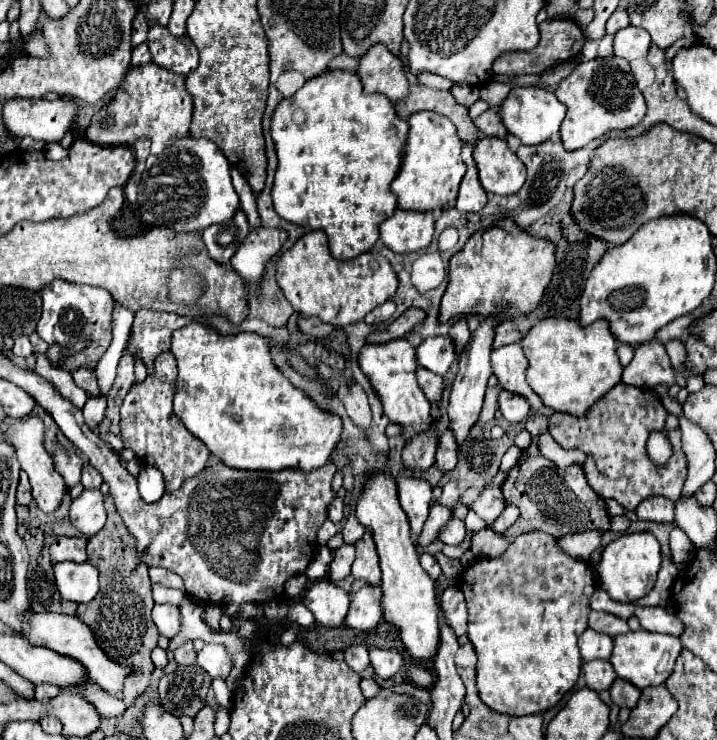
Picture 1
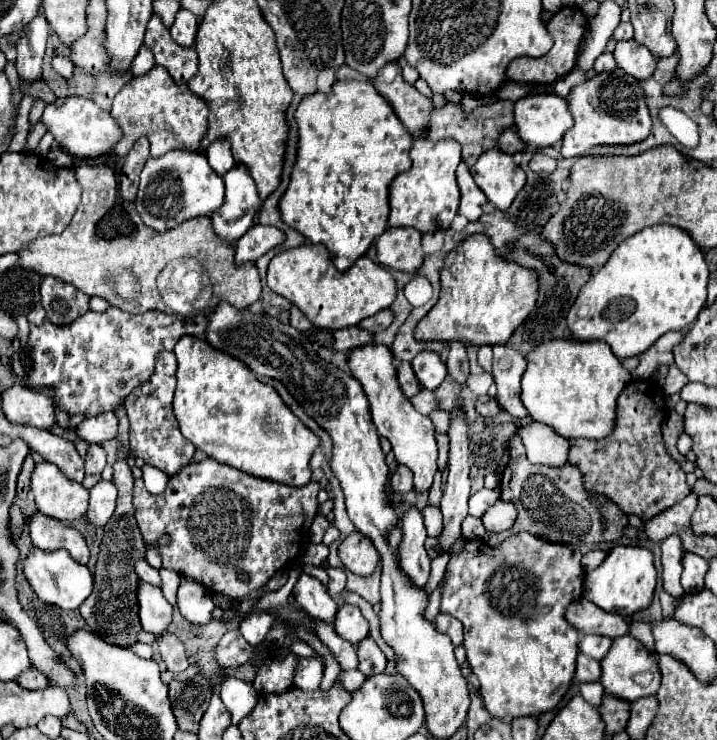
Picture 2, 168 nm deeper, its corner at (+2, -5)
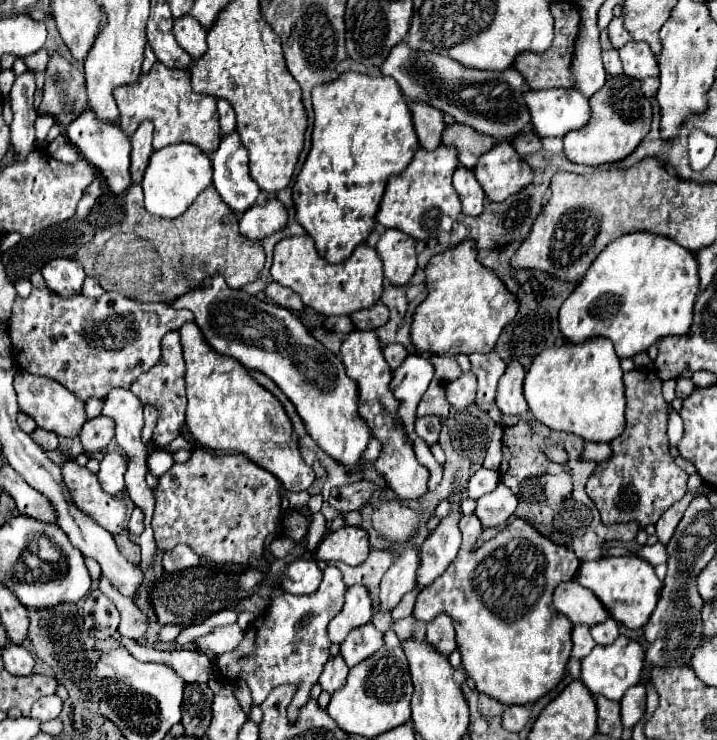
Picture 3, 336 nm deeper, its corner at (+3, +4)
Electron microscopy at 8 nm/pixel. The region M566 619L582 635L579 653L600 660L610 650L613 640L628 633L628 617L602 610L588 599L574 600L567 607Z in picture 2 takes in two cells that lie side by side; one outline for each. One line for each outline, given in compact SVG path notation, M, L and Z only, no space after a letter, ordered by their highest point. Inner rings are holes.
M585 598L574 600L565 616L581 635L602 635L614 640L629 630L628 617L604 611Z
M582 635L579 642L579 653L600 660L610 650L613 640L602 635Z

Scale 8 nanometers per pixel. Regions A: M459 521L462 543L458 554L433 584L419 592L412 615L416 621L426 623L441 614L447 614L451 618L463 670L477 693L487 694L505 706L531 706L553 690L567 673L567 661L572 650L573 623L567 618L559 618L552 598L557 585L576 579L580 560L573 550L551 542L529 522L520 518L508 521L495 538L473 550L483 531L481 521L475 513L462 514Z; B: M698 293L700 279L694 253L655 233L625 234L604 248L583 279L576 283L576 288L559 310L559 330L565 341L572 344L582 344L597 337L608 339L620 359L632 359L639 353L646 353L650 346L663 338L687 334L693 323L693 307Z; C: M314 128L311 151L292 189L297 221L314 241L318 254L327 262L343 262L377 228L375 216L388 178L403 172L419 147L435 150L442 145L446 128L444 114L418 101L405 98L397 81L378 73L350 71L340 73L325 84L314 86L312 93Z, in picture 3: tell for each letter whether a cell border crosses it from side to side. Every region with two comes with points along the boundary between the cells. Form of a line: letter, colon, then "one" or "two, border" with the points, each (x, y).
A: one
B: one
C: two, border (408, 101), (415, 136), (420, 146)

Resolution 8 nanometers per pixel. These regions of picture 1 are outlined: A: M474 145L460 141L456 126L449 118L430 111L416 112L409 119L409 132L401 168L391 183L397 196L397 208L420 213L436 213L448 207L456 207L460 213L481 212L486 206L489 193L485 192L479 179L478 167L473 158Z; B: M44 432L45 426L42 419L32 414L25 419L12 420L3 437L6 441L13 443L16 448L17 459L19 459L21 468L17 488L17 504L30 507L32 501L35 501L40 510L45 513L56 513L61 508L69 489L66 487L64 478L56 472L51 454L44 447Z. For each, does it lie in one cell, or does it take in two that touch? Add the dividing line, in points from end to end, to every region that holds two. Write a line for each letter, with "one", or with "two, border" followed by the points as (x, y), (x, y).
A: two, border (463, 143), (460, 156), (465, 165), (465, 171), (458, 186), (454, 205)
B: two, border (21, 471), (27, 473), (30, 494), (33, 500)

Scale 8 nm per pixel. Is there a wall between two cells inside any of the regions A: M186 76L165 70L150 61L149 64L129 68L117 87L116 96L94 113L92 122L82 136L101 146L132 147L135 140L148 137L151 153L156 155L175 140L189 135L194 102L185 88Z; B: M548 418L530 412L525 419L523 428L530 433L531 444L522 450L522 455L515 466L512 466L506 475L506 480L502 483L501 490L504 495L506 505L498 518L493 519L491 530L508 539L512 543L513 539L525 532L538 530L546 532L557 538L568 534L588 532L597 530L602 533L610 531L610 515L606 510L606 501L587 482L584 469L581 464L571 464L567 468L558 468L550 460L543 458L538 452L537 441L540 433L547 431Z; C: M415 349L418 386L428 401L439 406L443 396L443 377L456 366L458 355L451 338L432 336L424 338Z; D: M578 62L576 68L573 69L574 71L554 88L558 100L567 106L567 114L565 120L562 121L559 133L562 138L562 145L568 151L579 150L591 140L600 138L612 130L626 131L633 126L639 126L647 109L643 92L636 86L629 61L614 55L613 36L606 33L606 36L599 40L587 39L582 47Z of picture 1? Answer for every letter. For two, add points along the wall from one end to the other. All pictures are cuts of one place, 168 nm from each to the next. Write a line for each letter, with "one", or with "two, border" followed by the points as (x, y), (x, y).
A: one
B: two, border (506, 505), (512, 504), (519, 512), (519, 516), (501, 535)
C: two, border (417, 365), (422, 365), (442, 377)
D: two, border (613, 55), (596, 57), (580, 60)

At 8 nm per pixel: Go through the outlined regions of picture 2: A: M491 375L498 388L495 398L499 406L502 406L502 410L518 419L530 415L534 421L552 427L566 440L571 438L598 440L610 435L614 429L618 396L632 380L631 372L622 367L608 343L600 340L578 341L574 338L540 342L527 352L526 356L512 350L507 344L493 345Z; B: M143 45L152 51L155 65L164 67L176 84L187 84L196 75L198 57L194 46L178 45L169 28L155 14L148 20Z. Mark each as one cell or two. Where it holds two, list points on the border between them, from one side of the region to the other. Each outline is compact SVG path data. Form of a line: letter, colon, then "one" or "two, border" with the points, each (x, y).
A: two, border (525, 356), (526, 365), (520, 379), (520, 397), (529, 414)
B: one

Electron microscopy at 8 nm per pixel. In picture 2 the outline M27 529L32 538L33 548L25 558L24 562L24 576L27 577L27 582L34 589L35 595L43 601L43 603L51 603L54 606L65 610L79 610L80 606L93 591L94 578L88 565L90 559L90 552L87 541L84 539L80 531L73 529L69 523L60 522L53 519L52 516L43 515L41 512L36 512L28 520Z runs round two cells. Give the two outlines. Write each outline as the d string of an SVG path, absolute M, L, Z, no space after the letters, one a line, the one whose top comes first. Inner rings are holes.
M36 512L28 520L27 529L32 538L31 542L37 549L46 552L65 550L79 565L88 565L90 552L87 541L69 523Z
M33 546L23 562L24 576L43 603L51 603L65 610L79 610L93 591L94 578L90 569L76 563L65 550L46 552Z

